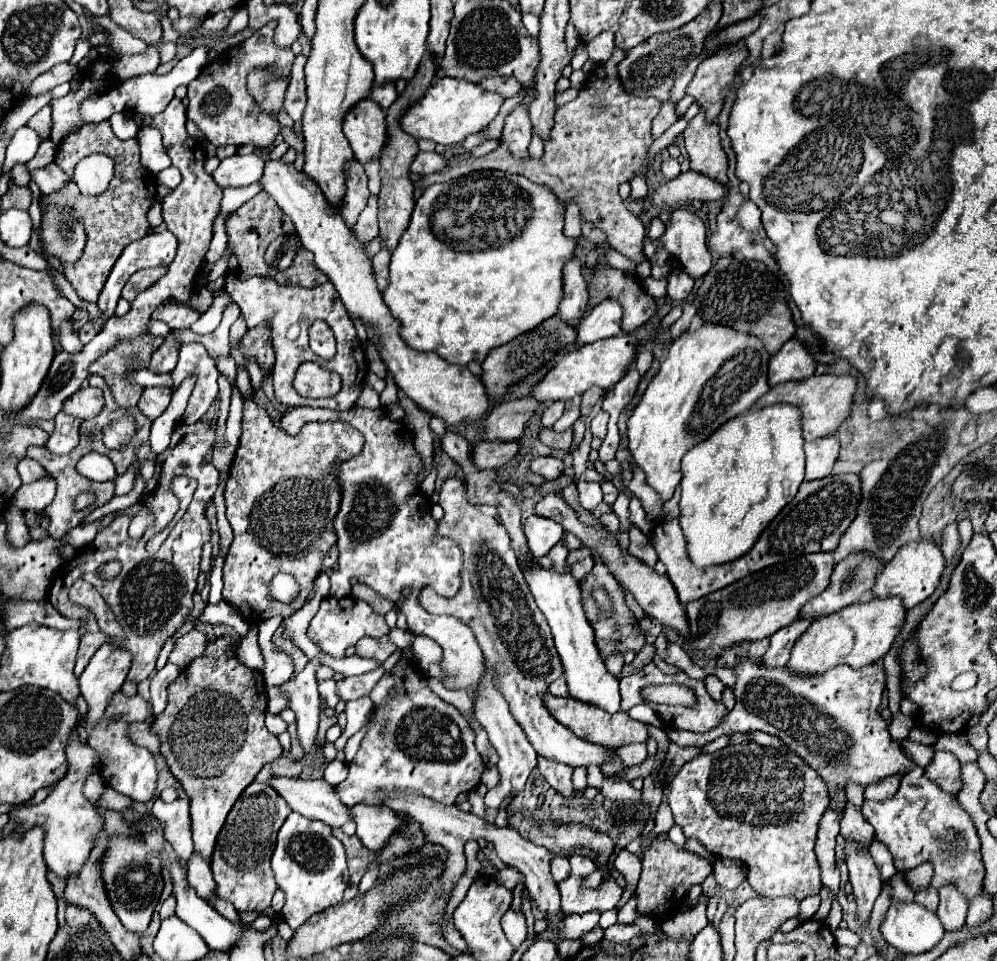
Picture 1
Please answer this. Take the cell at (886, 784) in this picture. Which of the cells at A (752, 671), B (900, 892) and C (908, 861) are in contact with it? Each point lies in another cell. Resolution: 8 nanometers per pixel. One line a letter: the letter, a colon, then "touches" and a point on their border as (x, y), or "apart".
A: touches (883, 777)
B: apart
C: touches (889, 796)

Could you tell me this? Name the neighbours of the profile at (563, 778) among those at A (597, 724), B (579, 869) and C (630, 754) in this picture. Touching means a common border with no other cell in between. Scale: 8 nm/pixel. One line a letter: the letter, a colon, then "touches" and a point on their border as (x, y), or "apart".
A: apart
B: apart
C: apart

